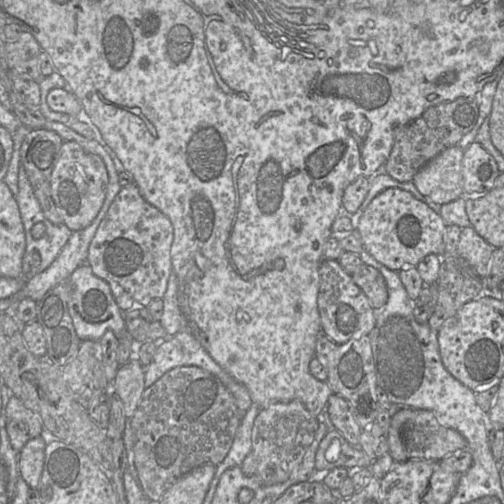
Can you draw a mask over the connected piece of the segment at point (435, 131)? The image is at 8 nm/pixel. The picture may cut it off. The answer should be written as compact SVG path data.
M458 98L427 108L419 117L394 128L393 142L383 170L399 182L413 180L415 173L442 151L456 146L478 126L479 108L474 98Z

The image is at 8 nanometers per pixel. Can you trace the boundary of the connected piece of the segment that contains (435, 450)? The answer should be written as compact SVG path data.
M397 407L392 422L399 424L409 460L440 462L451 453L467 449L465 438L440 425L428 410Z

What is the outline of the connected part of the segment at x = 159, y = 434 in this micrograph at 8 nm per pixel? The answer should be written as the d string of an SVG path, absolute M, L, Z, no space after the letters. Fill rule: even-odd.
M180 366L167 371L147 387L130 419L134 434L134 465L139 485L152 502L159 502L165 492L182 476L205 465L218 465L227 456L243 415L226 386L212 373L197 366Z

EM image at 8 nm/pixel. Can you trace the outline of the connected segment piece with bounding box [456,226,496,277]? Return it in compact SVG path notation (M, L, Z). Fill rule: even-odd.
M473 227L461 230L456 254L464 259L480 277L486 277L491 270L491 258L494 249Z

